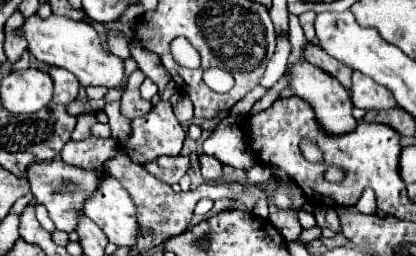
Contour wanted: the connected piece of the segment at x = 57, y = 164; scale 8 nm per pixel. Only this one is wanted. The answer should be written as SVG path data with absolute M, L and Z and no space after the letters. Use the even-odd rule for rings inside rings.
M61 158L51 162L35 162L27 170L27 178L31 182L31 192L35 196L35 202L43 204L55 228L67 234L75 232L77 220L83 214L83 202L87 202L87 194L91 194L91 190L95 190L95 182L99 182L95 174L99 174L99 170L83 170L63 162Z

